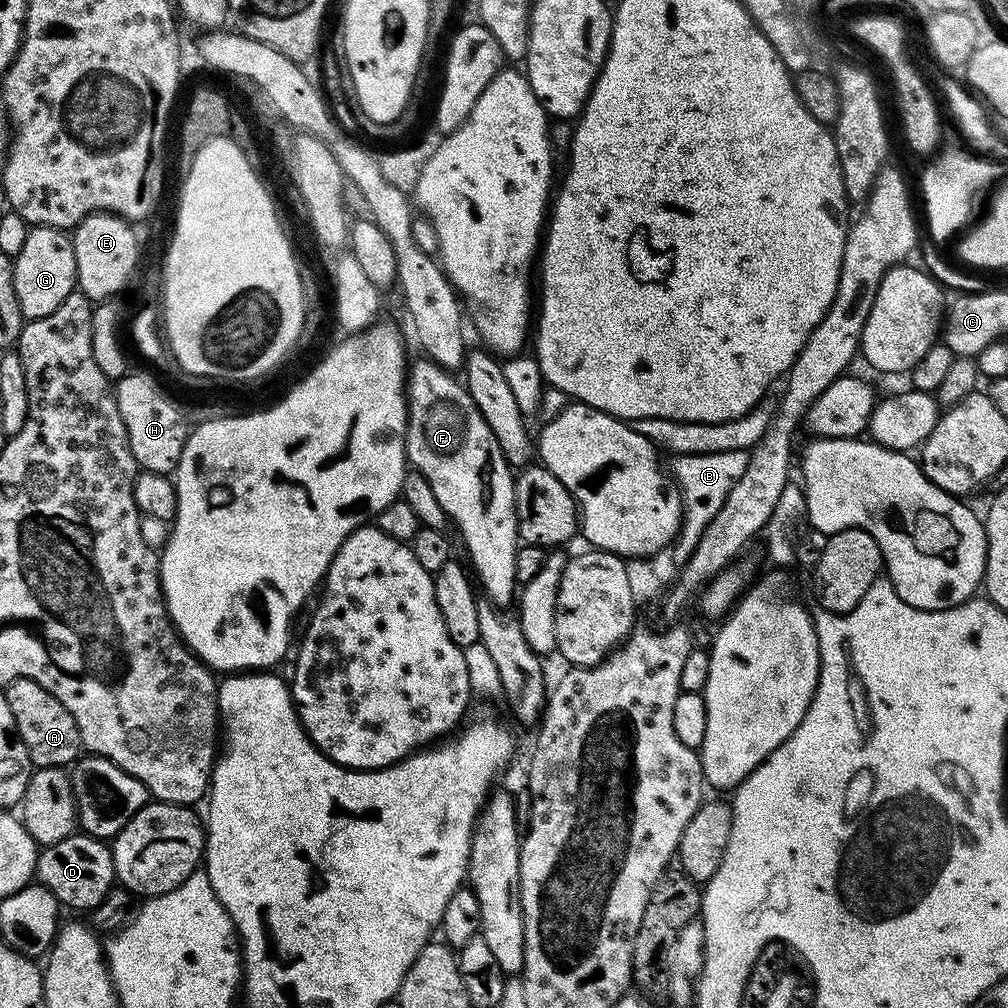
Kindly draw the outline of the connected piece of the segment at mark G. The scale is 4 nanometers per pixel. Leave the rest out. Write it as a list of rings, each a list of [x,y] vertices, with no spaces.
[[[33,227],[29,231],[26,243],[22,245],[22,250],[12,261],[14,266],[14,291],[18,293],[18,306],[22,306],[22,314],[25,321],[46,318],[46,314],[54,314],[62,302],[71,292],[77,291],[76,283],[76,263],[74,262],[74,246],[71,235],[67,231],[59,228],[38,228]]]

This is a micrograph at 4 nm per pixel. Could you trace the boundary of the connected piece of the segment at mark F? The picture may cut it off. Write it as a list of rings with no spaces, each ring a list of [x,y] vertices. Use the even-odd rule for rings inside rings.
[[[420,358],[417,364],[415,361],[409,367],[406,385],[408,432],[404,436],[404,449],[408,455],[409,465],[420,472],[422,478],[426,478],[426,482],[430,482],[430,490],[434,490],[434,498],[438,498],[439,511],[445,512],[456,523],[456,528],[464,539],[464,548],[468,551],[467,563],[482,592],[484,587],[483,595],[497,606],[508,606],[504,604],[510,603],[511,600],[513,603],[518,592],[515,556],[520,531],[514,502],[514,472],[494,438],[494,430],[486,426],[486,418],[482,418],[478,406],[474,406],[474,398],[470,398],[463,383],[452,376],[455,375],[449,369],[438,366],[427,358]]]

